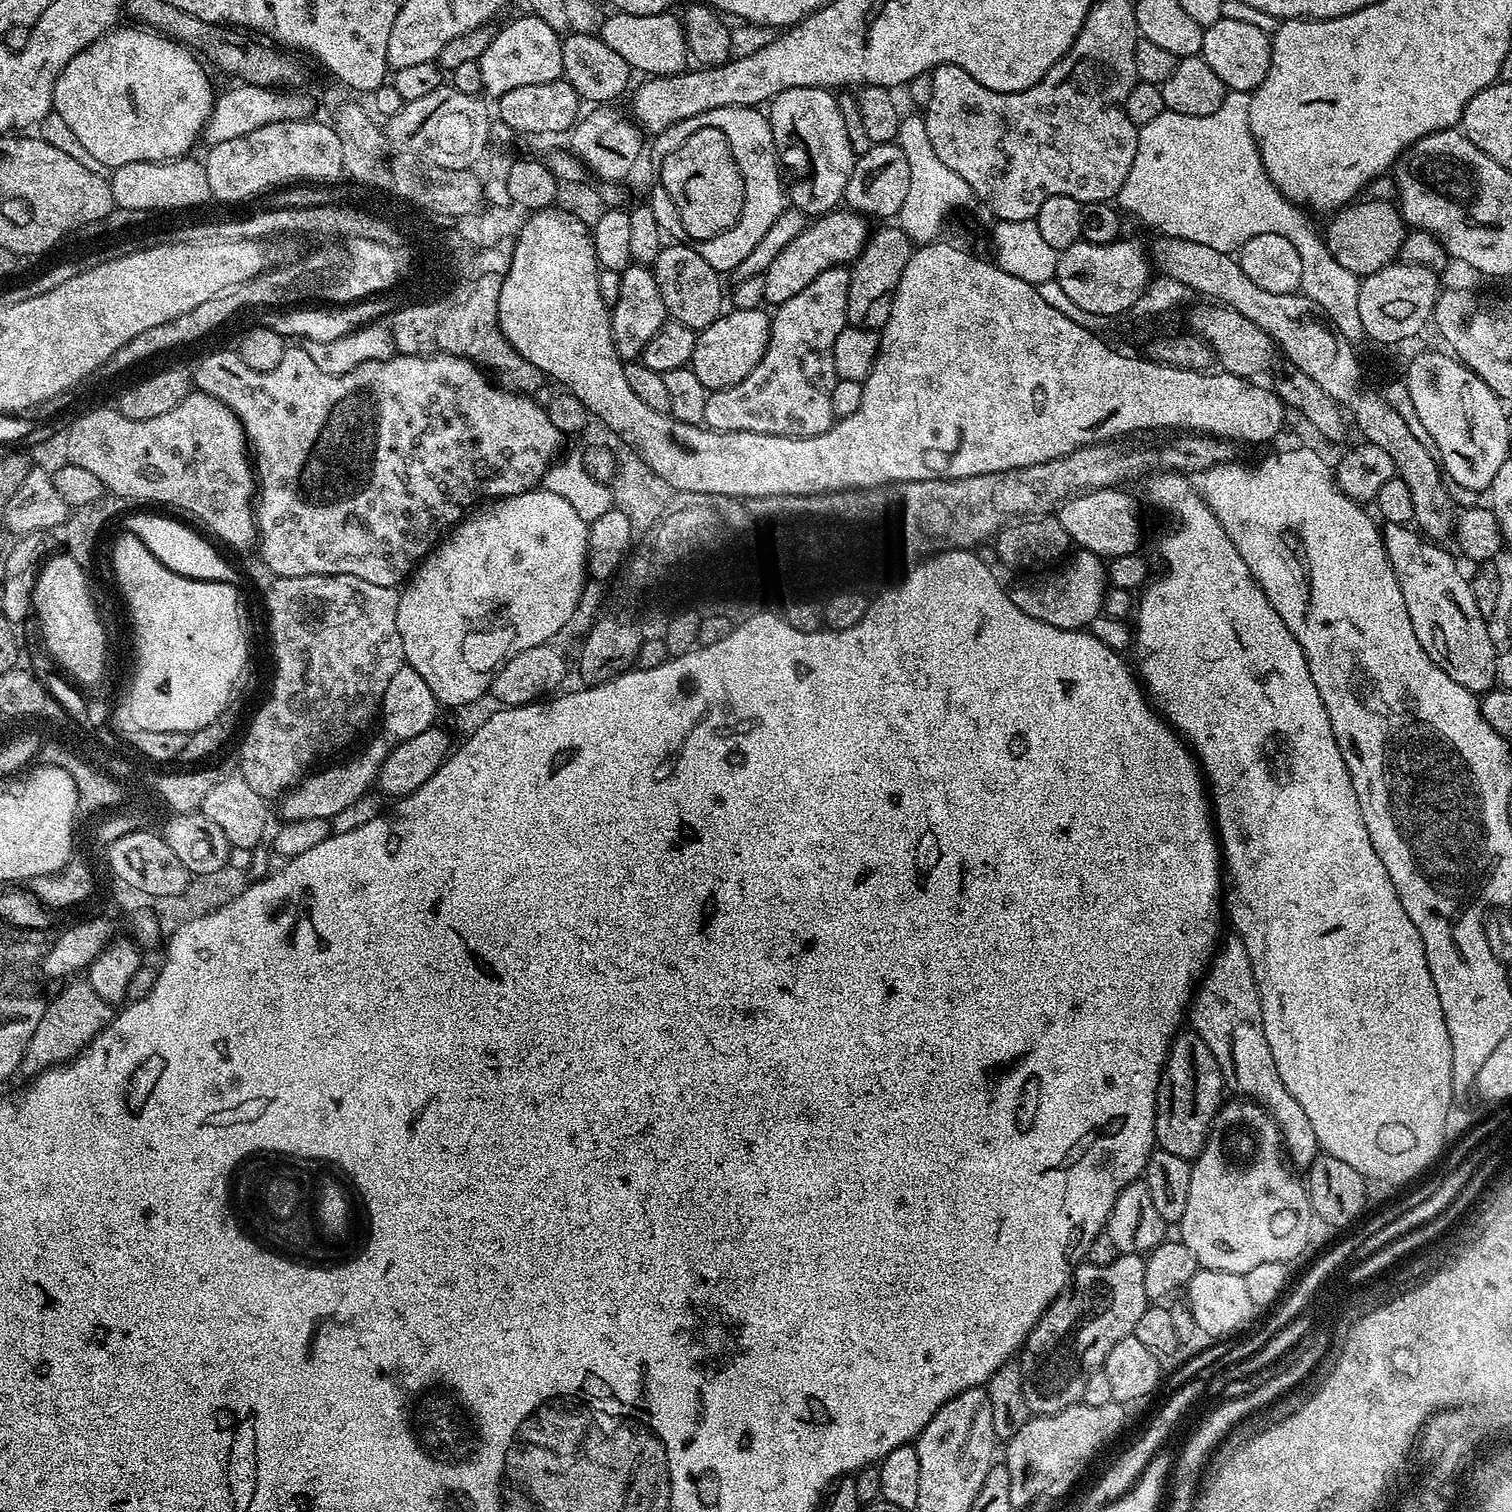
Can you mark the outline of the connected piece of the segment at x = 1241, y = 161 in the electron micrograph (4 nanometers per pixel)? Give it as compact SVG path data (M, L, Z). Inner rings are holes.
M1229 91L1222 106L1218 106L1214 114L1191 116L1166 110L1158 114L1158 118L1139 125L1138 150L1134 150L1130 174L1126 174L1126 182L1122 182L1120 187L1119 207L1125 213L1128 211L1130 215L1137 216L1142 223L1157 228L1161 237L1198 242L1198 246L1210 246L1229 254L1235 253L1258 234L1282 234L1286 242L1294 242L1298 258L1302 258L1299 291L1322 306L1324 312L1328 308L1352 308L1352 324L1362 324L1362 318L1358 318L1361 277L1338 266L1321 233L1316 233L1315 226L1308 221L1309 213L1301 205L1287 200L1266 174L1260 151L1254 142L1254 134L1250 134L1251 101L1252 97L1247 92Z

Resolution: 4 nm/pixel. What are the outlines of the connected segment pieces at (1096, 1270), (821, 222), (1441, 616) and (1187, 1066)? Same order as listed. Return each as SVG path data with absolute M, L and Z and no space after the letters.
M1120 1254L1110 1266L1085 1262L1073 1271L1072 1281L1032 1327L1018 1356L1022 1398L1026 1398L1029 1413L1058 1414L1066 1406L1081 1403L1086 1378L1103 1369L1110 1350L1122 1338L1135 1333L1138 1318L1150 1307L1144 1262L1143 1255Z
M846 208L829 211L817 217L785 250L775 256L765 272L767 305L779 306L801 293L822 270L849 265L860 255L870 235L865 217Z
M1386 522L1381 536L1419 645L1464 689L1474 694L1491 691L1498 680L1498 649L1493 644L1487 619L1478 610L1469 577L1462 574L1443 545L1407 525Z
M1177 1032L1168 1049L1168 1061L1164 1063L1156 1091L1156 1143L1159 1151L1178 1154L1178 1158L1189 1162L1195 1160L1212 1131L1216 1113L1225 1099L1224 1092L1224 1075L1214 1054L1210 1054L1210 1046L1202 1042L1197 1032Z

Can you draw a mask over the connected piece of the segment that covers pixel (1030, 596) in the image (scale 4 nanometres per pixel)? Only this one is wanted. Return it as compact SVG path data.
M1084 549L1077 553L1062 568L1036 581L1034 587L1013 591L1011 598L1015 605L1031 617L1059 629L1080 630L1087 627L1103 609L1107 575L1101 557Z

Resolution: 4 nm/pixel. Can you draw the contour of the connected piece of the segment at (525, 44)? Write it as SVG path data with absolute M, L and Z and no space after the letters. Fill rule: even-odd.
M523 14L512 20L501 32L493 35L490 46L480 56L480 69L484 92L492 98L506 94L506 90L514 90L518 86L531 86L533 82L554 82L564 74L562 66L562 36L555 32L542 18L531 14Z

